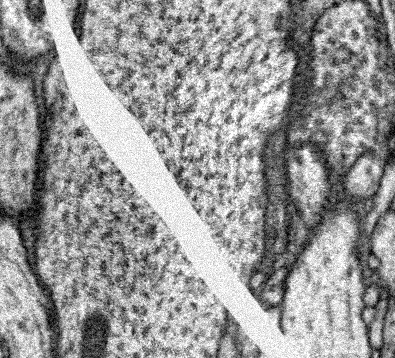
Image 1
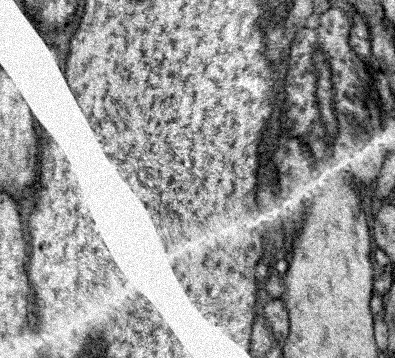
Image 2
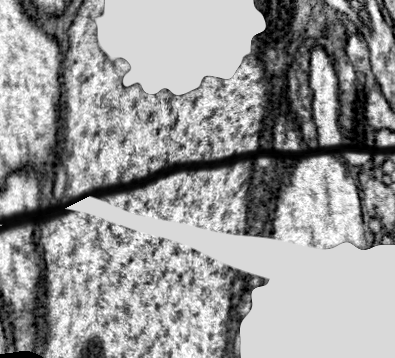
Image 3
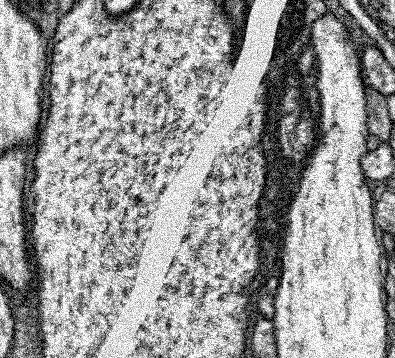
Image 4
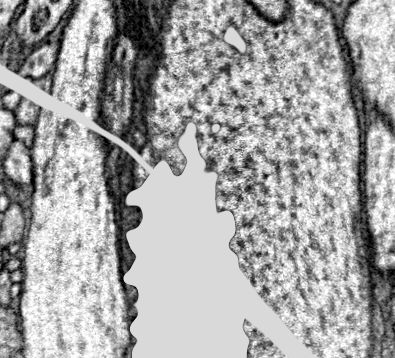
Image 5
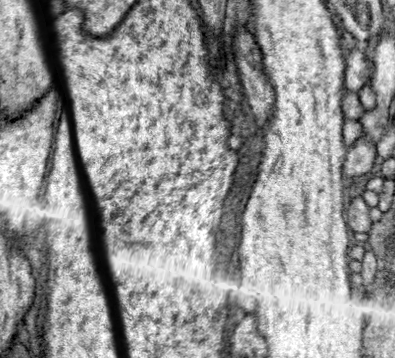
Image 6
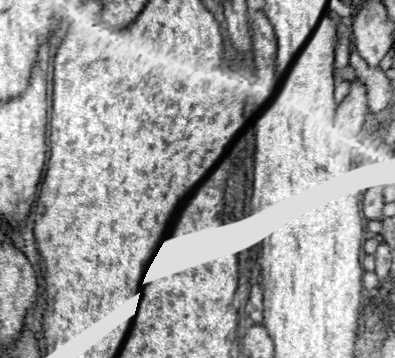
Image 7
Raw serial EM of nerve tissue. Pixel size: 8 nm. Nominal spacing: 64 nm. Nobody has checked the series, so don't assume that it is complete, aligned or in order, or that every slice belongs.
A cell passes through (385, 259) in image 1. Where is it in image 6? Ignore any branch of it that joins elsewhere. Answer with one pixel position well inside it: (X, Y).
(359, 216)

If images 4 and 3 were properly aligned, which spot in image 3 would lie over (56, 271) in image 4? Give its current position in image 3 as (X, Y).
(57, 268)

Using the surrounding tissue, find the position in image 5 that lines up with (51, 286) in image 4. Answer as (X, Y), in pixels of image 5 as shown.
(348, 293)

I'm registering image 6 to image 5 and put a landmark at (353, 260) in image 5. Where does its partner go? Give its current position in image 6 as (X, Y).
(67, 249)

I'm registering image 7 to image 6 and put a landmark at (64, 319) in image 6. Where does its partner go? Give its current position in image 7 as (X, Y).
(70, 327)

